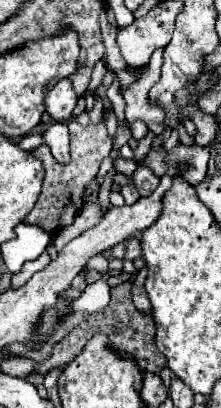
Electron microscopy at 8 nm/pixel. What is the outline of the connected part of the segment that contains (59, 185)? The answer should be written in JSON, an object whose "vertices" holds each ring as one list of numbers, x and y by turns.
{"vertices":[[69,120,67,126,70,135,71,155,68,166,58,164,46,144,38,146,36,150,32,150,32,154,42,160,42,164,46,168,46,178,44,178,44,184,42,184,40,198,38,198,34,210,28,214,28,218,24,222,42,226,48,232,58,232,60,228,70,226,74,222,74,216,84,206,82,192,84,192,86,184,90,184,94,180,94,176,98,174,102,158,106,158,110,154,110,150,112,150,112,138,106,132,106,124,88,124,88,126,82,126,76,120]]}

